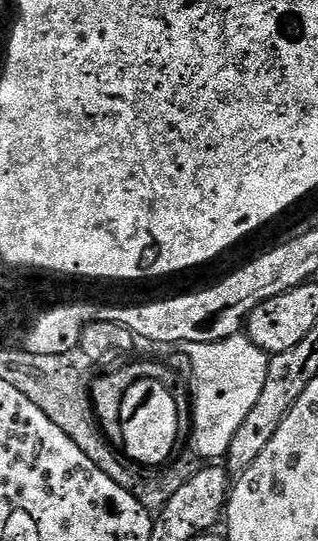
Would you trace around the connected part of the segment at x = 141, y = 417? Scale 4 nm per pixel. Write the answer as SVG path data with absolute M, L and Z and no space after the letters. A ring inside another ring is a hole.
M156 380L135 381L127 390L127 398L123 398L121 429L123 442L120 447L132 463L142 466L164 465L178 451L176 435L179 432L179 410L176 409L172 391Z

